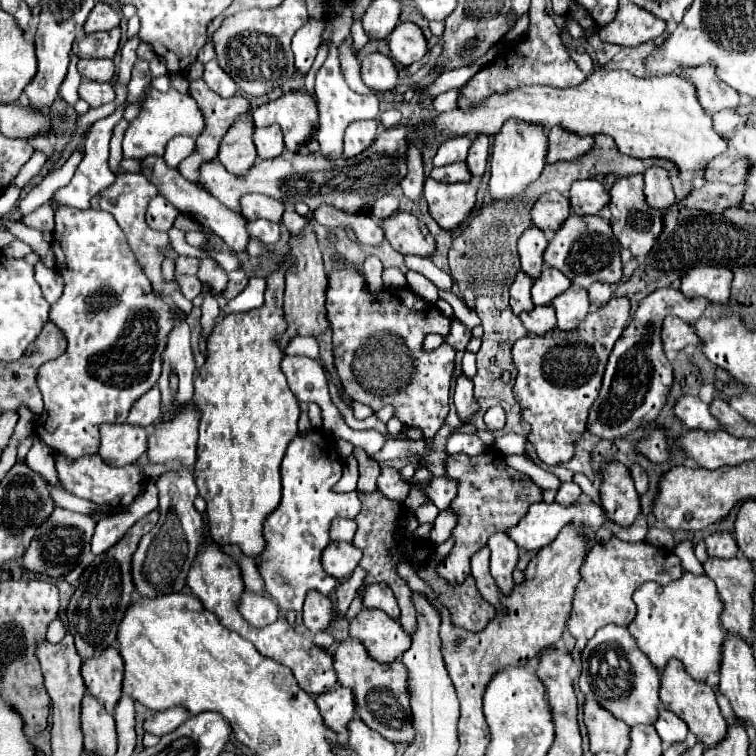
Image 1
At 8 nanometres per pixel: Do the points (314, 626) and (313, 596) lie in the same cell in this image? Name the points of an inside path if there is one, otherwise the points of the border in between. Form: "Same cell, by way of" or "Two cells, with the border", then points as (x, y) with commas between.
Same cell, by way of (322, 623)

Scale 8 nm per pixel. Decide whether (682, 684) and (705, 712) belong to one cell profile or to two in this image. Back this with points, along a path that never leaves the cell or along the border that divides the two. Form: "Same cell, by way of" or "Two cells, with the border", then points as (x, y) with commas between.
Same cell, by way of (686, 699)

